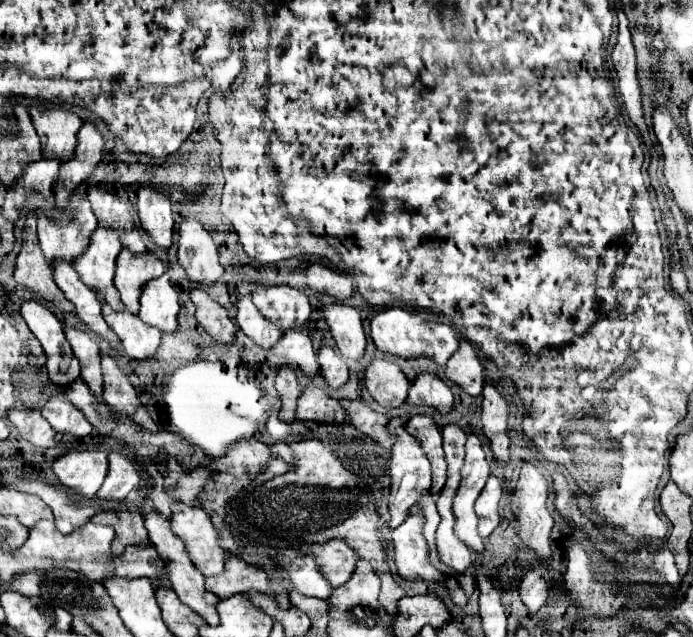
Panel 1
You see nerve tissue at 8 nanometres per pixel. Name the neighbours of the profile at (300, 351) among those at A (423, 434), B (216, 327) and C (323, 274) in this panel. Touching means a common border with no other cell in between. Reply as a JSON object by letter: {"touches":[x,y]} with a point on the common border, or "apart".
{"A":"apart","B":"apart","C":"apart"}

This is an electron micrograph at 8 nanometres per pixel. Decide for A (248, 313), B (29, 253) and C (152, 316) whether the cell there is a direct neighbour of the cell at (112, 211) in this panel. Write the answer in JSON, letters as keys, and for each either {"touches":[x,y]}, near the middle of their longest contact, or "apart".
{"A":"apart","B":"apart","C":"apart"}

